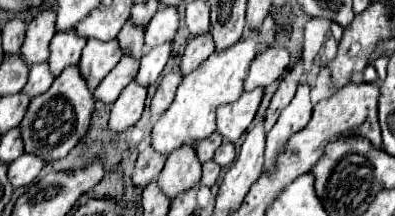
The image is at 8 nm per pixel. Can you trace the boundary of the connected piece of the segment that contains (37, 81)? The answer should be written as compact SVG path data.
M39 63L37 67L31 67L31 71L29 71L29 81L27 81L27 85L23 87L21 93L27 95L29 99L33 99L33 97L45 93L45 91L51 87L53 79L55 79L55 77L49 75L49 65L47 65L47 63Z

